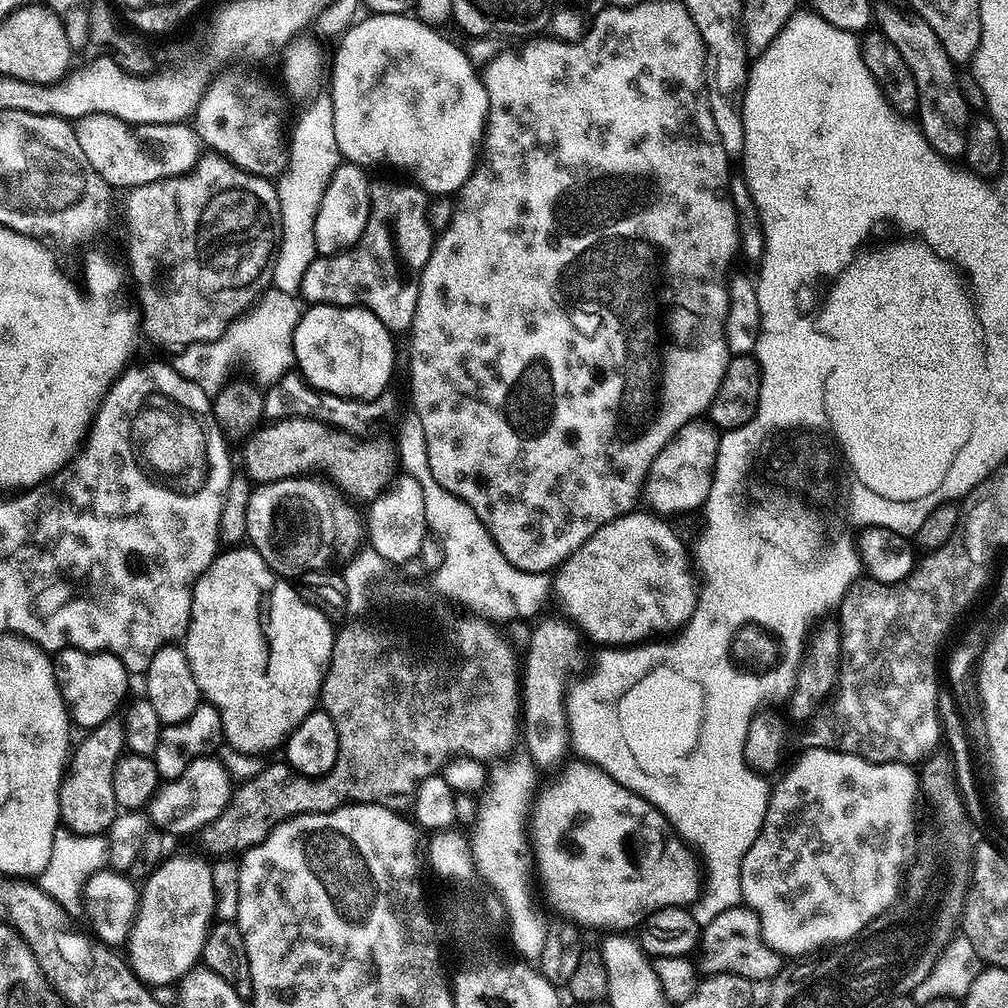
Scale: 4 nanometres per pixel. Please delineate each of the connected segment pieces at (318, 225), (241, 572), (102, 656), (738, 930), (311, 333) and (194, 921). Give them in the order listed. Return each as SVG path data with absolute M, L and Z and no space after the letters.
M342 162L334 170L325 188L317 217L314 218L314 246L317 257L328 257L346 252L362 238L368 225L368 215L372 209L373 185L368 184L368 176L359 164Z
M250 546L236 548L233 552L221 551L212 559L208 569L196 579L196 585L192 588L192 605L190 606L190 622L188 632L185 634L182 647L190 664L190 670L194 674L194 682L198 682L198 690L201 697L207 703L213 704L218 710L220 721L224 727L223 743L229 749L243 752L245 756L259 757L259 752L272 752L276 747L283 745L288 736L304 719L312 712L317 711L320 691L324 685L324 675L328 669L328 663L332 657L332 641L334 639L334 627L327 620L325 613L317 605L304 600L291 588L289 581L283 576L270 574L262 554L258 554Z
M64 648L55 653L54 667L56 680L60 684L60 693L64 703L68 705L68 714L75 727L77 724L78 727L84 728L83 730L91 730L105 724L117 715L118 709L125 703L124 695L128 692L130 673L124 669L120 659L109 652Z
M737 906L718 914L700 933L698 968L704 976L716 976L719 972L734 972L753 982L771 981L780 973L782 957L764 941L760 919L747 906Z
M314 304L300 313L292 349L295 367L313 388L355 400L380 400L396 368L393 333L369 308Z
M170 856L161 859L155 870L143 881L139 889L136 916L132 920L126 941L126 959L132 971L144 984L152 988L179 981L189 969L199 963L216 910L212 864L207 859L198 860L192 856Z

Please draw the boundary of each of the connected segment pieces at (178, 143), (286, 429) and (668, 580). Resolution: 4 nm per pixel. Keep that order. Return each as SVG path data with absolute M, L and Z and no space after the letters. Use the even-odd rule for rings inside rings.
M88 114L73 121L78 146L95 172L107 182L111 188L127 190L160 181L166 177L181 176L190 171L200 157L200 142L194 129L187 123L177 124L128 124L125 120L114 118L110 114Z
M289 416L286 420L265 423L243 441L244 468L248 471L249 478L256 484L269 484L275 480L289 478L304 478L312 474L308 472L321 472L325 476L323 479L332 480L331 487L343 493L349 501L371 502L377 496L381 496L393 483L398 472L398 457L395 443L389 437L387 440L384 436L368 435L345 432L342 428L331 428L329 424L307 420L305 416Z
M633 510L624 516L614 518L606 526L602 526L597 530L593 536L586 538L586 542L582 542L582 546L578 546L578 550L574 550L572 554L564 559L564 563L555 569L554 579L551 581L551 591L554 593L554 600L556 598L557 602L560 603L561 610L565 612L563 615L567 617L587 639L589 636L589 638L596 643L596 646L635 646L651 641L653 638L664 638L669 634L679 633L696 609L698 580L697 577L696 580L692 577L694 564L690 559L689 549L688 552L684 549L684 544L680 541L679 534L664 521L667 519L661 518L651 511L648 511L649 513L640 511L641 510Z

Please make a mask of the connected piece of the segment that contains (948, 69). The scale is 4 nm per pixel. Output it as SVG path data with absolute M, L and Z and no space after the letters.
M890 8L877 9L876 20L884 35L901 52L903 61L914 74L914 86L918 90L918 123L920 131L934 146L934 150L949 158L965 155L966 131L970 121L970 105L960 89L957 65L946 54L934 30L924 21L912 24L906 15Z

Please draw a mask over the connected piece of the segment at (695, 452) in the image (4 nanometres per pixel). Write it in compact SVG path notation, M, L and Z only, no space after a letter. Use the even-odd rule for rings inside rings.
M707 419L691 420L654 458L644 482L643 499L653 504L657 513L692 512L703 509L708 501L712 475L716 469L716 455L720 445L721 433Z

